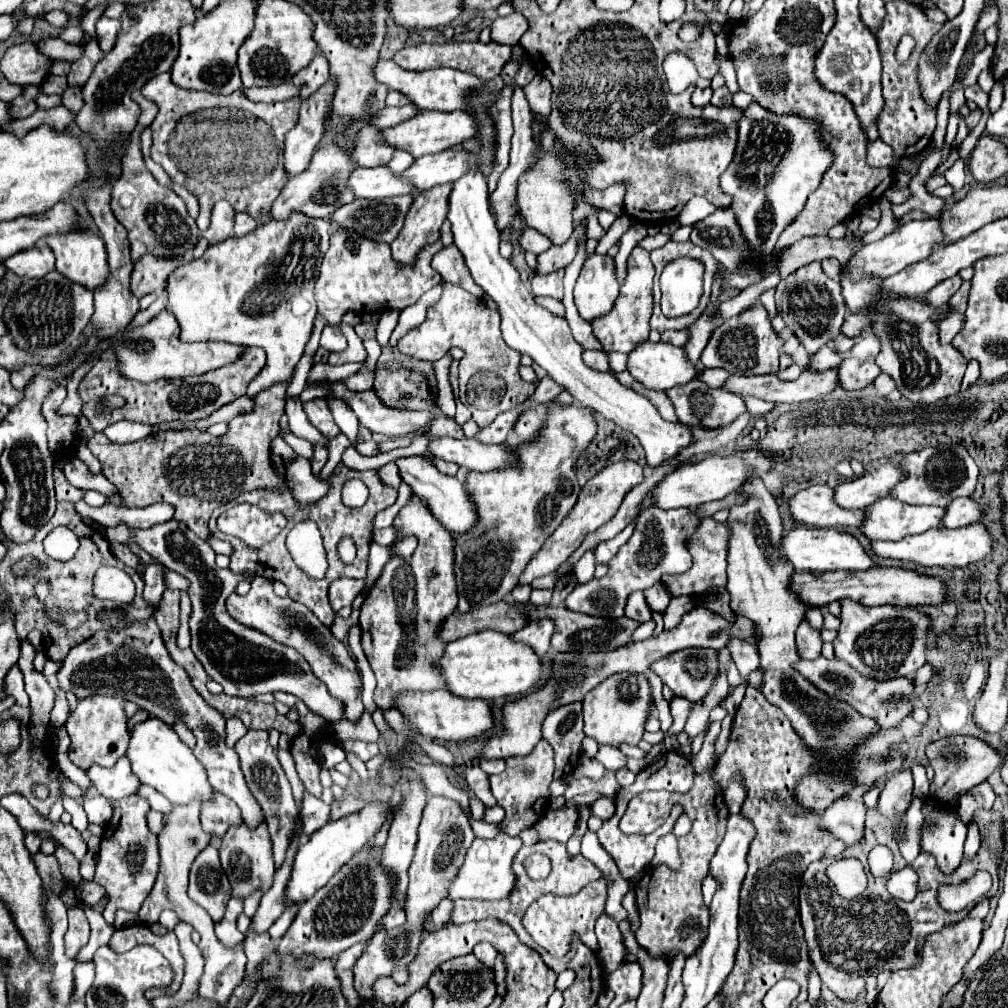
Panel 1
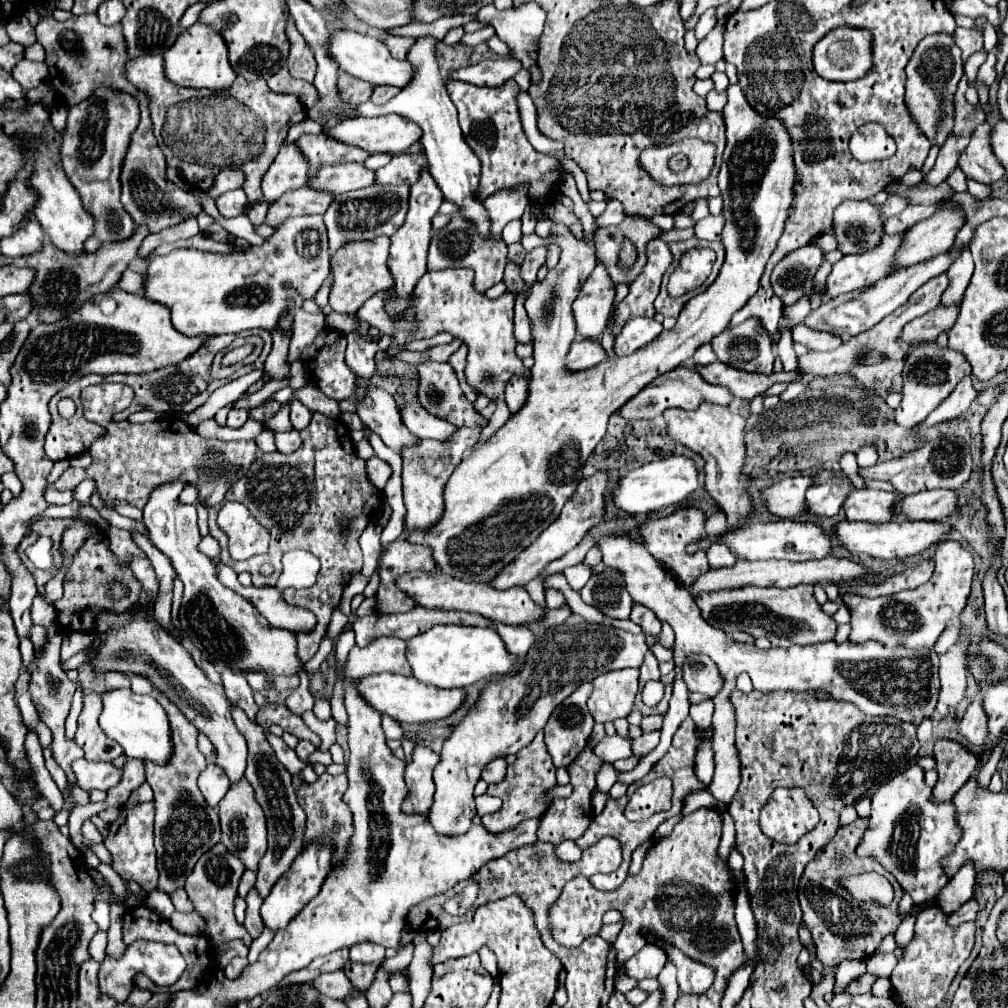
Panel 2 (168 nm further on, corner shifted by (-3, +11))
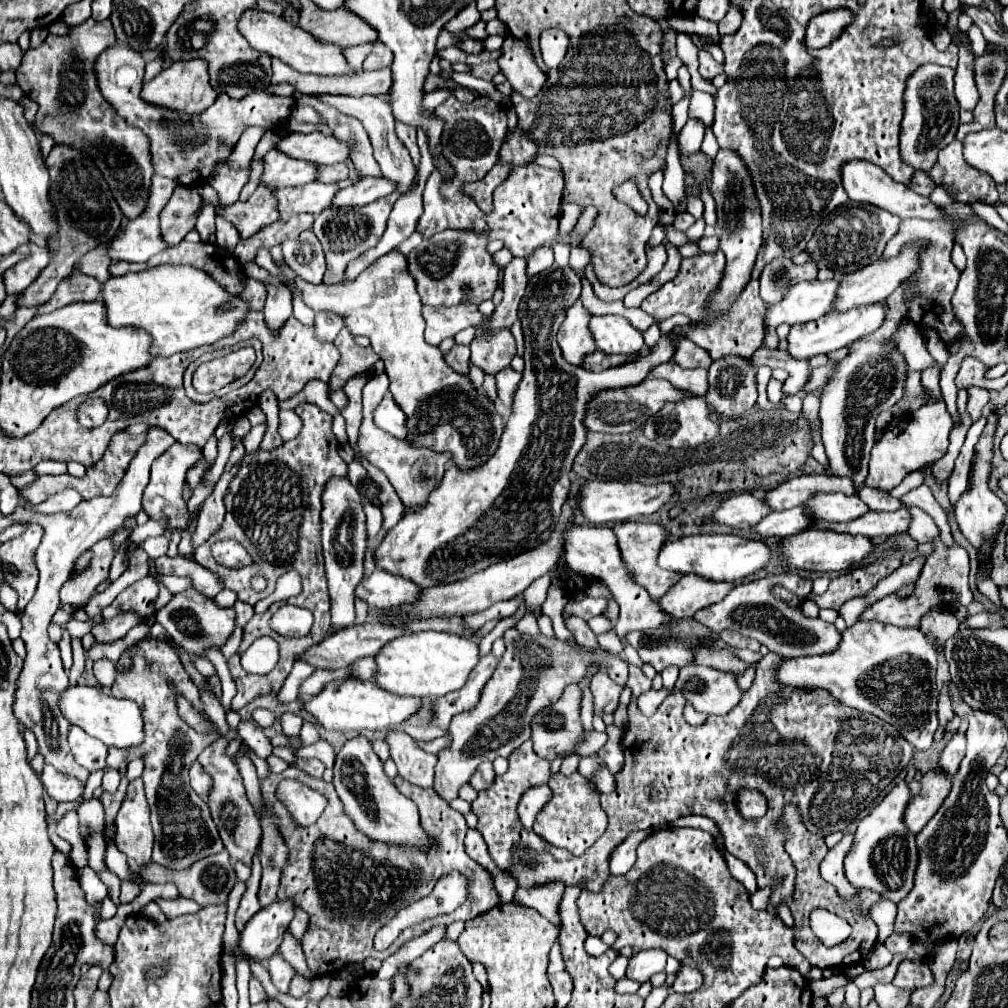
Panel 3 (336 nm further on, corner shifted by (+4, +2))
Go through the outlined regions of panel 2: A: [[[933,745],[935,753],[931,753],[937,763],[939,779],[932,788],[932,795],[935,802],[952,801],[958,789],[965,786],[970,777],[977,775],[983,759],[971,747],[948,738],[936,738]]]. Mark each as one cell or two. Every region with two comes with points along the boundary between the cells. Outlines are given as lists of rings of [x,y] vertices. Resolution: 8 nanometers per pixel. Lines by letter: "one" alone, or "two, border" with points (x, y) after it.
A: one

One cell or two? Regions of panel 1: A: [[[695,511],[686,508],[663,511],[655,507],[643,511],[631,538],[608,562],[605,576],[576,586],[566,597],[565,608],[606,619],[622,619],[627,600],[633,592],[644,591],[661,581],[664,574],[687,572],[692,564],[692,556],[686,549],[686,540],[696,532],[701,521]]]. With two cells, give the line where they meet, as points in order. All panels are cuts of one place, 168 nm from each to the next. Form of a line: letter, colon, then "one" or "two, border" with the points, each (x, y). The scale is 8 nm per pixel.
A: one

